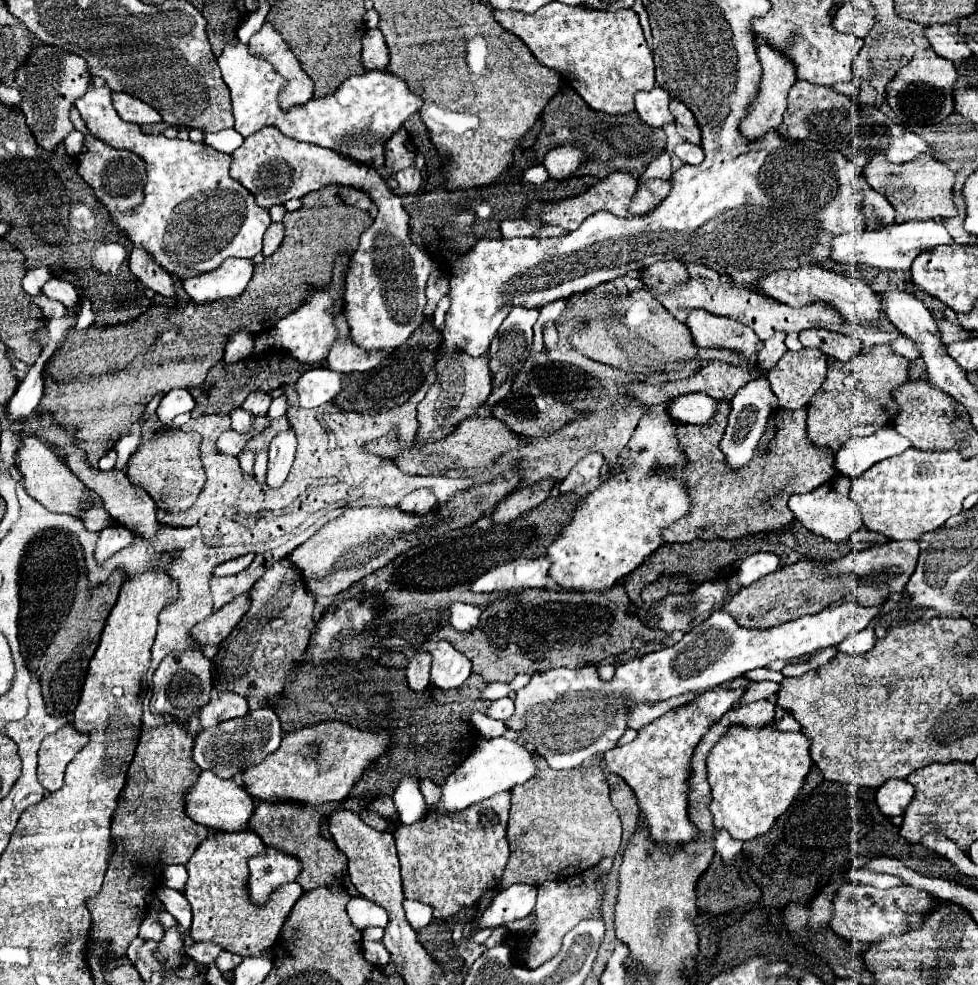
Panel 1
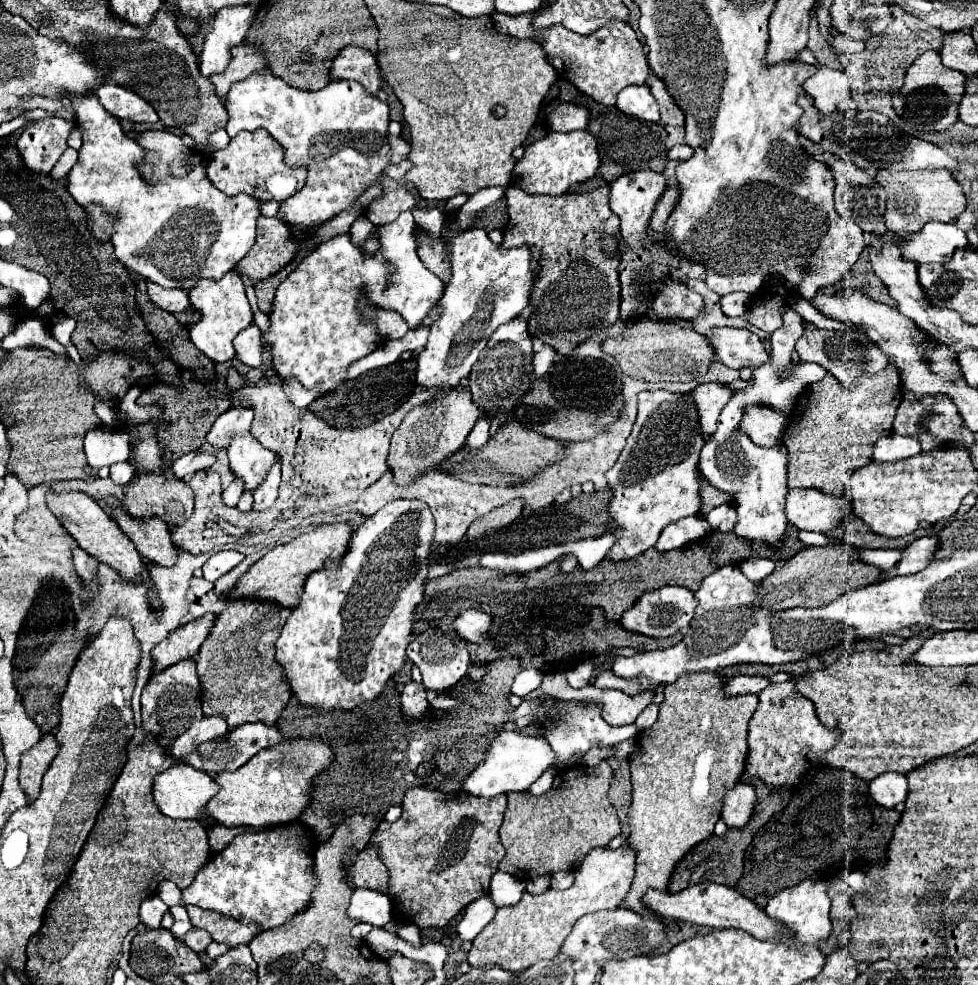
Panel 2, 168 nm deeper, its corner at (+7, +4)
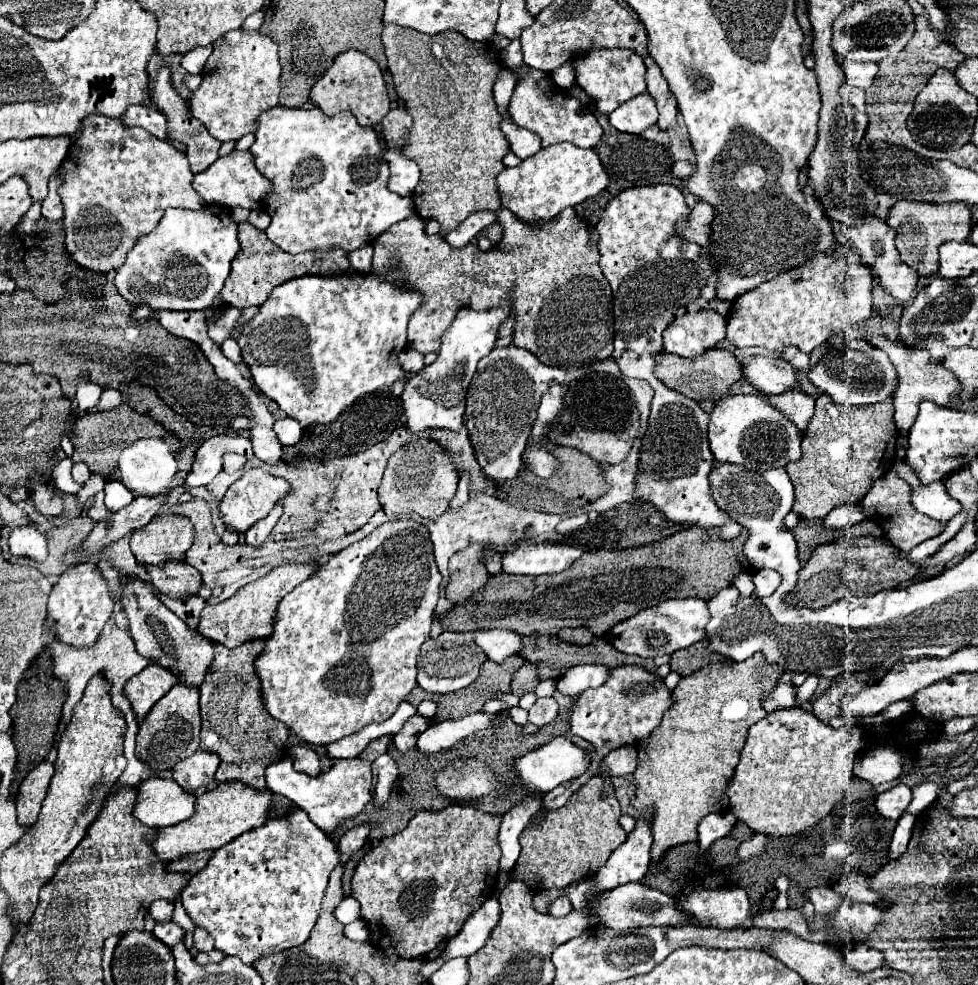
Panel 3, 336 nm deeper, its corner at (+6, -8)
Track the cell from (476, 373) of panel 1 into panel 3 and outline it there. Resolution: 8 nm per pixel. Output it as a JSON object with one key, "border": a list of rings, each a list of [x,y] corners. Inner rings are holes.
{"border":[[[417,439],[391,455],[379,487],[379,501],[389,517],[417,513],[427,519],[437,519],[449,507],[457,481],[459,475],[451,463],[451,453],[447,447],[433,439]]]}

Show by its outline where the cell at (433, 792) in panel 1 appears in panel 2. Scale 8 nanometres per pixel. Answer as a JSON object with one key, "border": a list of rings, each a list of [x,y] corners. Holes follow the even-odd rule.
{"border":[[[416,787],[404,795],[402,809],[408,809],[396,823],[382,821],[372,833],[368,847],[378,847],[388,869],[388,891],[392,899],[392,919],[412,923],[418,929],[444,927],[468,901],[488,893],[490,877],[504,859],[498,829],[506,811],[506,795],[492,799],[474,797],[466,791],[440,793]],[[410,809],[418,809],[416,819]]]}

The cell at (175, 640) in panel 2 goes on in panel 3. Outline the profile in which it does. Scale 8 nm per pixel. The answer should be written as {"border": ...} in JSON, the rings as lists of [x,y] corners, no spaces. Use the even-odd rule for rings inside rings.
{"border":[[[151,663],[133,679],[129,679],[125,693],[137,713],[137,721],[141,721],[149,713],[149,709],[179,681],[179,675],[175,675],[167,667],[159,667],[157,663]]]}

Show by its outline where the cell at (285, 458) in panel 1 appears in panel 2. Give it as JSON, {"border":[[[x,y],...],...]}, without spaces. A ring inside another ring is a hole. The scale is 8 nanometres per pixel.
{"border":[[[280,461],[272,467],[260,491],[254,493],[254,511],[264,511],[274,505],[274,501],[278,499],[278,485],[280,485]]]}

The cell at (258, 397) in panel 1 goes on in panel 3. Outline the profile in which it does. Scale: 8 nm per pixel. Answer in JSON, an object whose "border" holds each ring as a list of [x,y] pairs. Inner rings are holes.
{"border":[[[223,433],[217,437],[207,439],[201,449],[197,449],[193,469],[185,481],[187,487],[197,487],[197,485],[207,485],[215,479],[215,475],[223,469],[221,459],[225,453],[241,453],[245,457],[251,457],[251,441],[241,435],[241,433]]]}

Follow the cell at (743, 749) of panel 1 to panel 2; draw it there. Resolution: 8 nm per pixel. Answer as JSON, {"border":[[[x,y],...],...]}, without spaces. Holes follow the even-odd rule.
{"border":[[[738,781],[732,791],[724,797],[724,807],[722,807],[722,821],[728,827],[742,829],[752,813],[754,813],[754,803],[756,803],[756,791],[754,785]]]}

